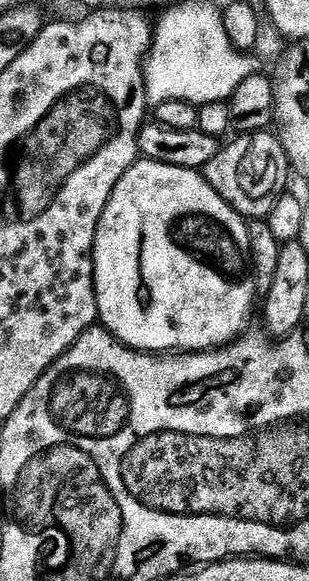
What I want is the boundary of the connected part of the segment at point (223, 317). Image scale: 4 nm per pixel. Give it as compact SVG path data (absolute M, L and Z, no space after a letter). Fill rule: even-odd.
M136 160L129 171L117 183L109 203L99 220L97 235L95 236L95 294L99 308L99 321L102 328L128 345L130 349L146 351L156 355L166 354L168 351L206 351L217 349L230 344L232 339L240 336L243 324L251 313L251 304L257 301L256 289L249 273L250 231L248 222L233 208L213 187L207 178L197 169L167 166L163 161Z

